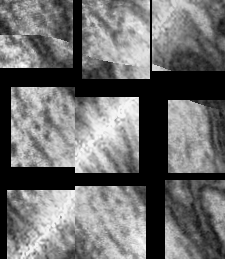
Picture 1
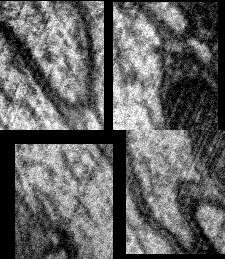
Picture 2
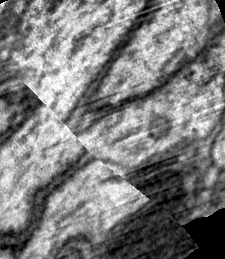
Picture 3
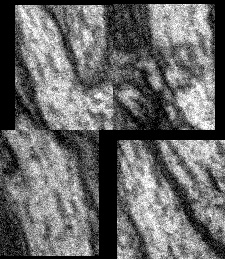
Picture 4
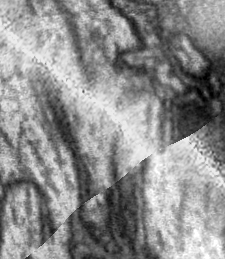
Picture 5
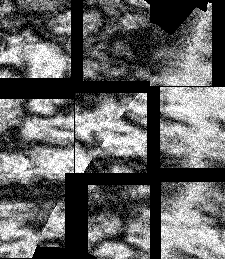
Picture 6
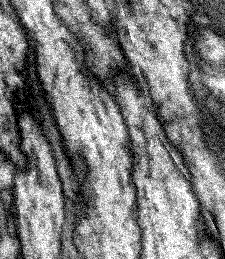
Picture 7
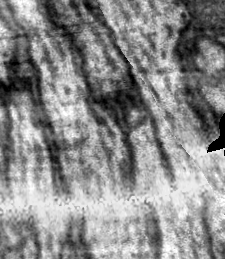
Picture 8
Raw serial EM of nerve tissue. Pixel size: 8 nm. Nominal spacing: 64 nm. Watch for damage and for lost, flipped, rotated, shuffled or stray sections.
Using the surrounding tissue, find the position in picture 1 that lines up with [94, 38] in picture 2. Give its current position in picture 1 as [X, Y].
[86, 35]

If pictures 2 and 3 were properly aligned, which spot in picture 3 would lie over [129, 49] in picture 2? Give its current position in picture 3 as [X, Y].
[185, 110]

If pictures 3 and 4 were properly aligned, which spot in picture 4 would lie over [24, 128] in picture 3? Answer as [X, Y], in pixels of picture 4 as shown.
[64, 45]

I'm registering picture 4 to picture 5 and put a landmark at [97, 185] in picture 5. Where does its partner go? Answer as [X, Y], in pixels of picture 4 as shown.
[19, 96]

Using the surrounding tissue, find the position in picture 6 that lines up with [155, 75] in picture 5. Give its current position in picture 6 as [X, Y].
[63, 61]

